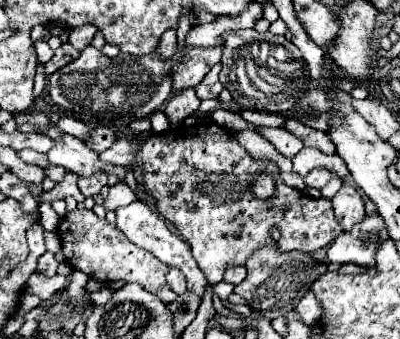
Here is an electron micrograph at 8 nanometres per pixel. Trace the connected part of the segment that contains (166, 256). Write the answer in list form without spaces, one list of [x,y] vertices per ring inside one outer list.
[[[134,201],[134,203],[126,205],[126,207],[120,207],[120,209],[116,211],[116,225],[118,225],[118,229],[120,229],[132,243],[136,243],[138,247],[142,247],[142,249],[154,253],[160,261],[166,261],[168,265],[180,267],[182,273],[186,275],[188,289],[194,291],[194,293],[198,293],[200,297],[204,295],[204,289],[206,289],[208,281],[206,281],[204,273],[200,271],[200,267],[196,265],[196,261],[194,261],[194,257],[192,257],[192,253],[190,253],[190,247],[188,247],[178,235],[174,235],[174,233],[168,229],[164,217],[160,217],[156,211],[152,211],[144,201]]]

